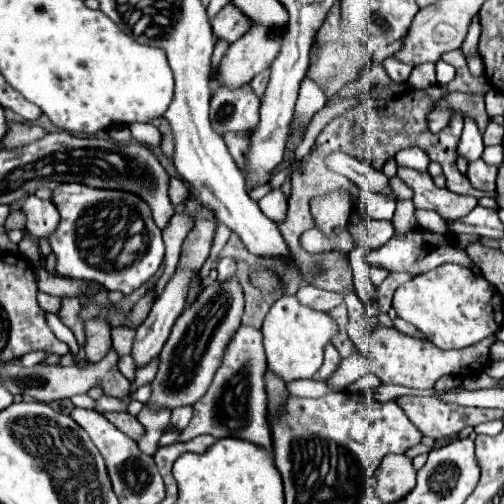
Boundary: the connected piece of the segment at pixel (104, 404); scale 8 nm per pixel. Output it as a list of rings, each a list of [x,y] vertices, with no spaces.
[[[102,396],[96,400],[96,410],[98,412],[126,412],[128,410],[128,404],[120,398],[114,398],[114,396]]]

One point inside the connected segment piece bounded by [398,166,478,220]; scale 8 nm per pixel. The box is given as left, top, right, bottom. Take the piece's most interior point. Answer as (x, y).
(427, 195)

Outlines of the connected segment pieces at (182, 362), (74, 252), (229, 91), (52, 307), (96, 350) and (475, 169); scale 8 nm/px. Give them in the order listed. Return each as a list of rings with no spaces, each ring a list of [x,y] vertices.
[[[230,278],[224,284],[218,282],[208,284],[202,290],[200,298],[180,314],[168,342],[160,352],[160,368],[156,378],[152,380],[150,404],[154,408],[166,406],[174,410],[176,406],[194,404],[206,394],[216,370],[222,364],[228,342],[240,328],[242,310],[244,310],[242,288],[236,278]]]
[[[72,182],[58,186],[52,202],[60,212],[60,226],[50,238],[60,276],[94,280],[108,290],[120,290],[124,294],[138,290],[156,276],[164,262],[162,230],[152,220],[150,206],[138,194]]]
[[[250,84],[238,88],[218,86],[210,100],[210,118],[212,128],[218,134],[226,132],[246,132],[258,124],[260,98]]]
[[[38,291],[37,300],[42,310],[56,315],[58,314],[61,302],[60,298]]]
[[[84,322],[84,332],[86,332],[86,344],[84,344],[86,358],[90,362],[100,362],[112,348],[110,326],[104,322]]]
[[[482,158],[470,162],[468,172],[466,172],[470,184],[484,192],[492,192],[496,188],[496,174],[498,174],[498,168],[486,164]]]

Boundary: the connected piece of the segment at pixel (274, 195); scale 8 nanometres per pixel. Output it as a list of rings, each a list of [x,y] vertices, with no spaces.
[[[282,186],[280,188],[276,188],[276,190],[272,190],[270,194],[266,194],[260,202],[258,202],[258,206],[260,206],[260,210],[270,218],[270,220],[284,220],[284,216],[286,216],[286,194],[282,192]]]

